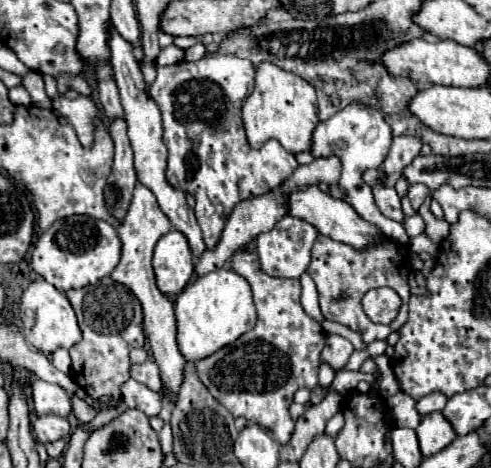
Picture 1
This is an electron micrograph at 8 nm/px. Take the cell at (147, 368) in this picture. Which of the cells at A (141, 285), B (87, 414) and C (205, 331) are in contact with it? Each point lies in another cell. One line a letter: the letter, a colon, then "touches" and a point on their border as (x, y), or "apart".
A: touches (159, 372)
B: apart
C: apart

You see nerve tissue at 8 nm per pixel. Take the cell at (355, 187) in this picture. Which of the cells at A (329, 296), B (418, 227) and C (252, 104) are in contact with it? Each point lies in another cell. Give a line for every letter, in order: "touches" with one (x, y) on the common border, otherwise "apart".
A: touches (395, 240)
B: touches (405, 230)
C: touches (312, 135)

